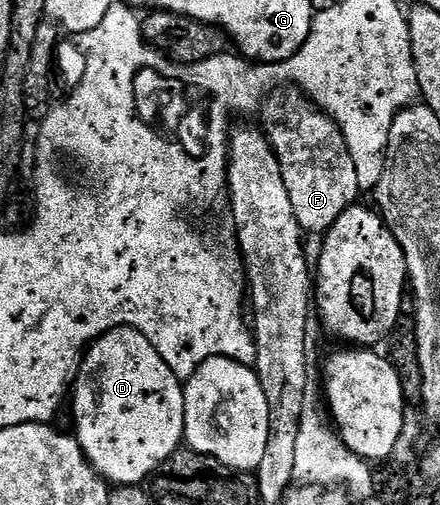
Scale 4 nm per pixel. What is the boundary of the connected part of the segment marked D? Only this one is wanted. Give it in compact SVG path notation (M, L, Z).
M113 328L88 345L77 379L71 385L73 424L79 446L93 468L113 486L144 485L157 467L174 459L185 439L185 389L183 381L163 362L159 350L134 328Z

